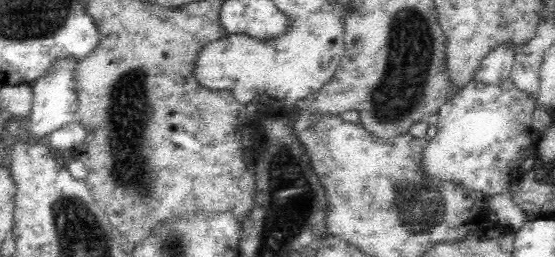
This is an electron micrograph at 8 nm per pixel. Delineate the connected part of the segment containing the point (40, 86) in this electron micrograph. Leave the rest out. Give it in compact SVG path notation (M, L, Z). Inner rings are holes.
M78 57L71 59L58 59L51 64L50 68L34 84L31 85L33 91L33 104L31 114L23 120L24 135L30 139L46 140L49 133L54 129L63 128L64 125L76 119L79 108L79 100L74 88L74 73Z

